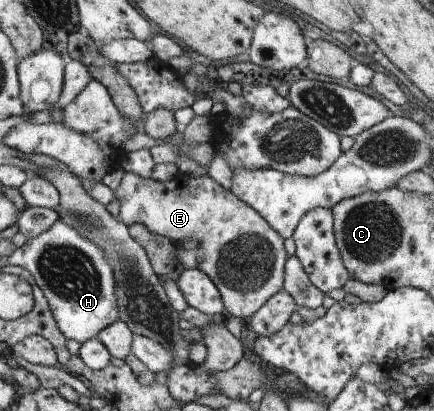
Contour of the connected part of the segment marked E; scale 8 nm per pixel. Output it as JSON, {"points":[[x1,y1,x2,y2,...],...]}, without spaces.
{"points":[[125,172,120,188,114,194,120,203,121,221,127,227,140,223,151,233,173,242,198,241,198,269,207,274,219,288,225,304,224,317,249,321,273,296,283,291,287,262,283,237,253,208,208,175,195,177,179,172,171,181,155,181]]}

